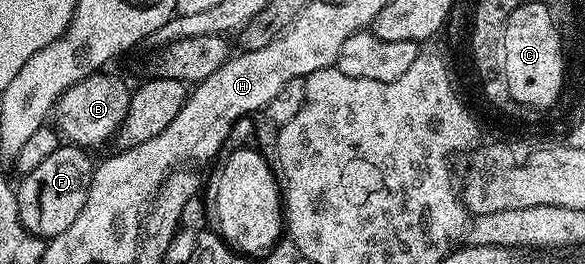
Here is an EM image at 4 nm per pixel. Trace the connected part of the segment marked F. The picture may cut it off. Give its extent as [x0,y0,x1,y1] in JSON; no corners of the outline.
[17,143,94,239]

